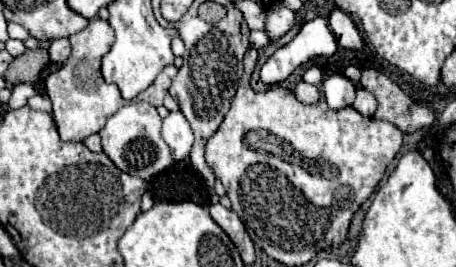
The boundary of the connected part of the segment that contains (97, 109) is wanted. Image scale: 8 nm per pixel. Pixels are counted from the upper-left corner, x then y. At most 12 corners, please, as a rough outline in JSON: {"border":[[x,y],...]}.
{"border":[[102,18],[70,38],[46,78],[64,142],[82,142],[124,106],[104,82],[114,30]]}

